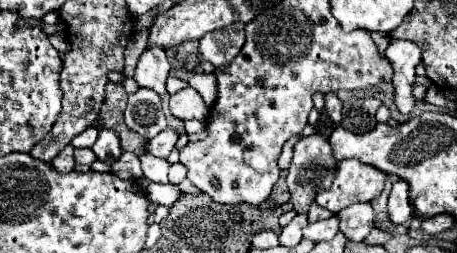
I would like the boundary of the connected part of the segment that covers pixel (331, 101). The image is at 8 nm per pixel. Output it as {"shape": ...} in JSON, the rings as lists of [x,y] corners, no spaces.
{"shape":[[[328,92],[324,98],[326,98],[326,112],[328,112],[328,116],[332,118],[332,122],[338,124],[338,122],[340,122],[340,116],[342,116],[342,114],[340,114],[342,102],[338,100],[338,96],[336,96],[334,92]]]}

